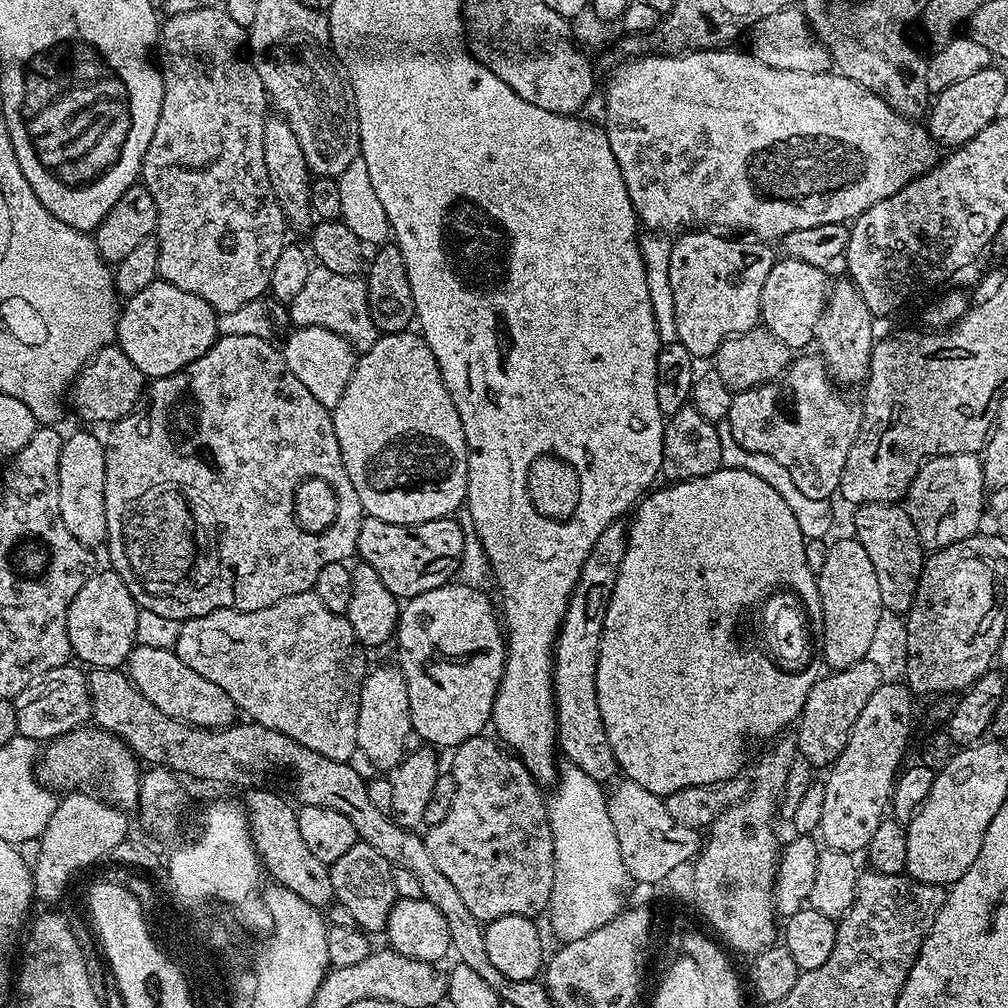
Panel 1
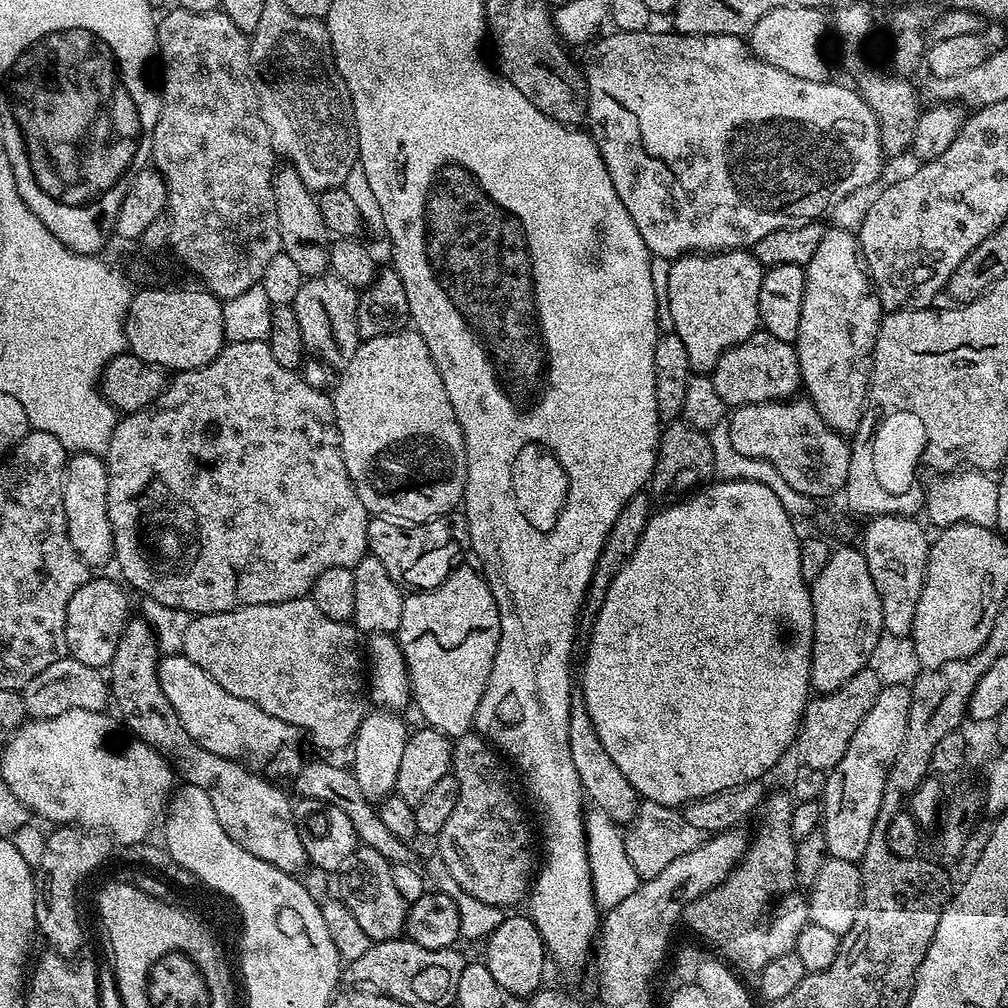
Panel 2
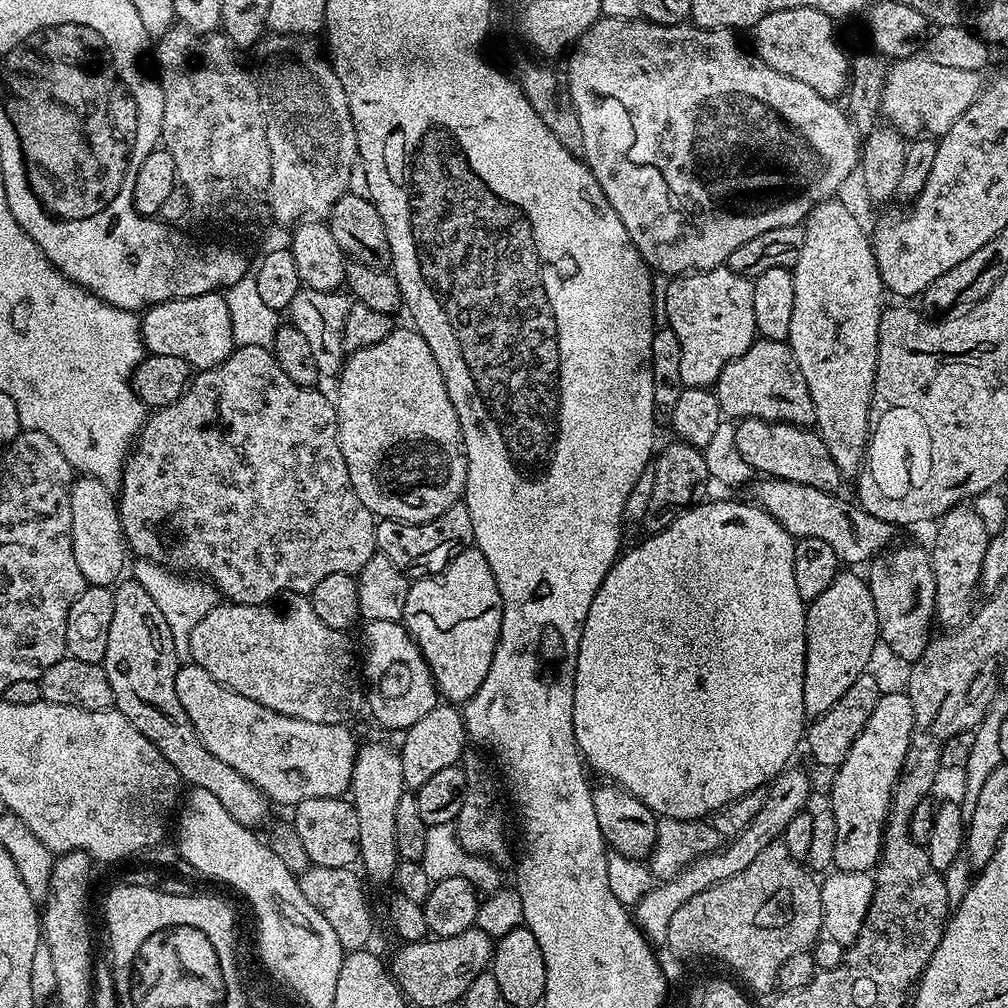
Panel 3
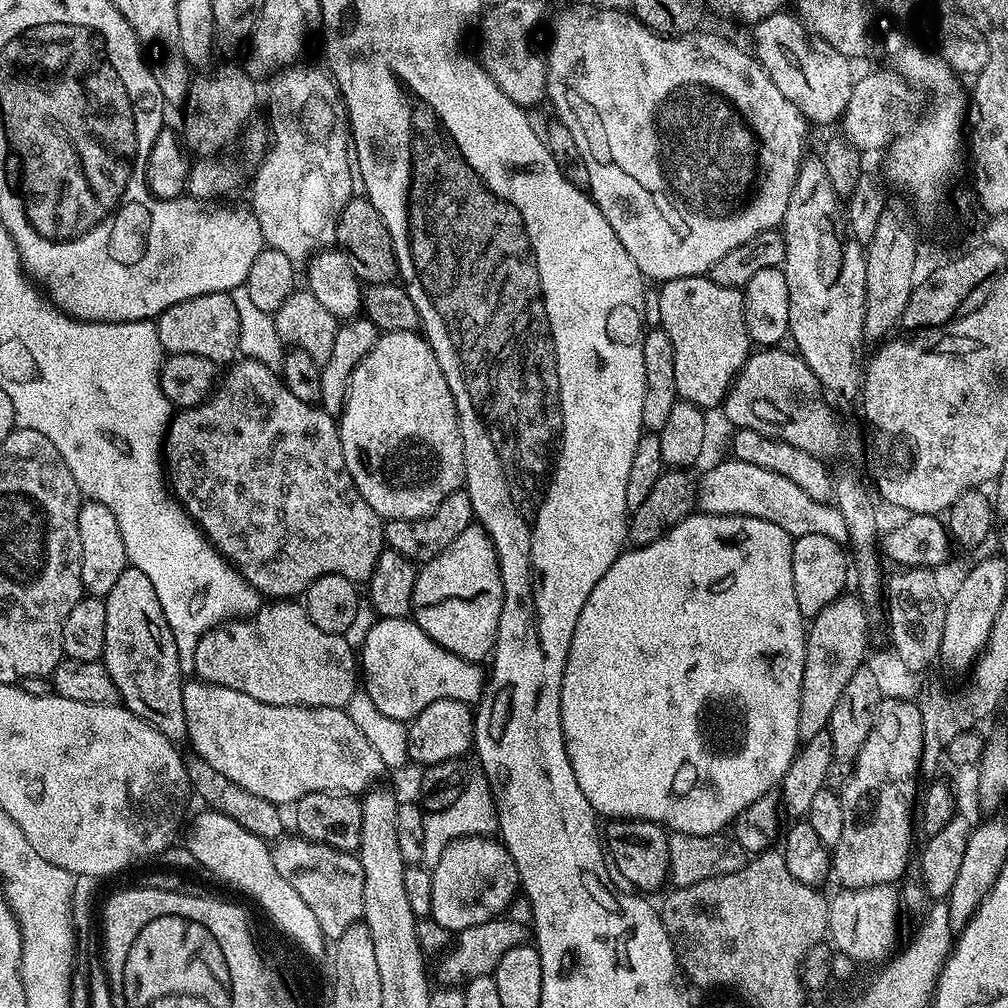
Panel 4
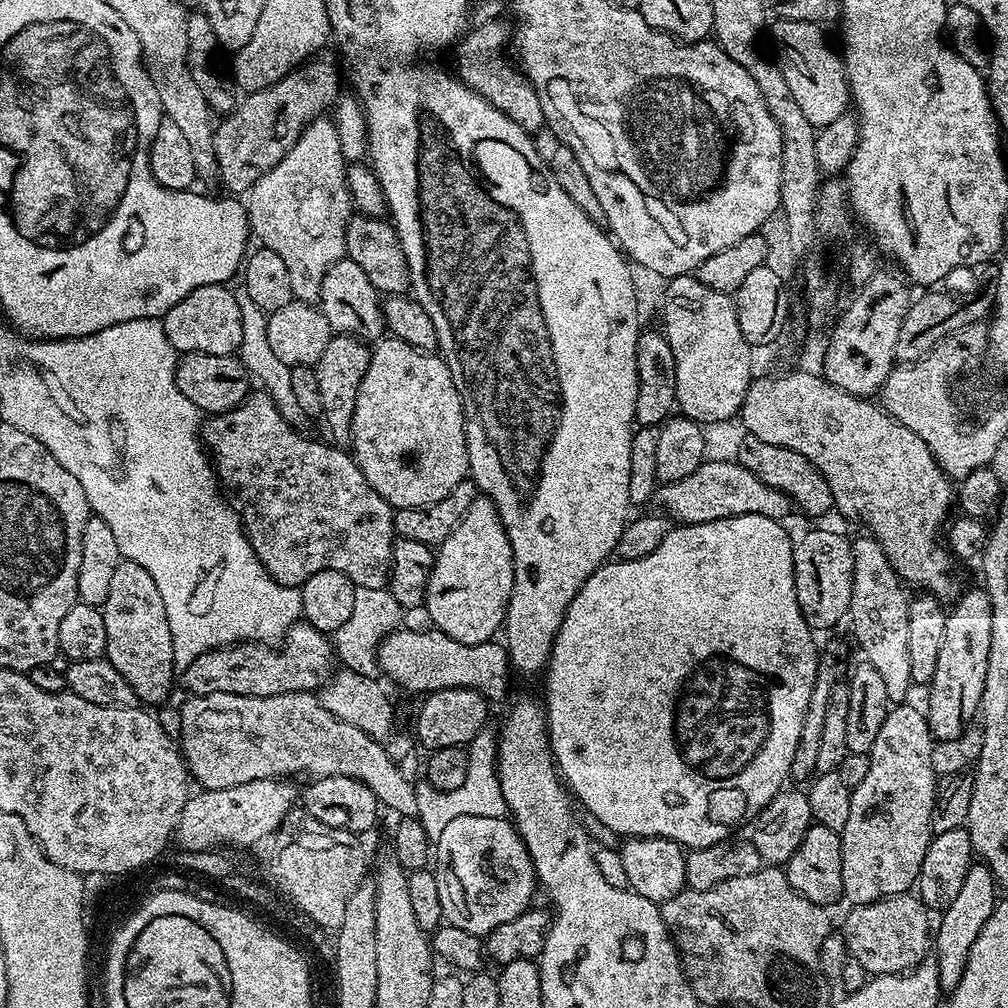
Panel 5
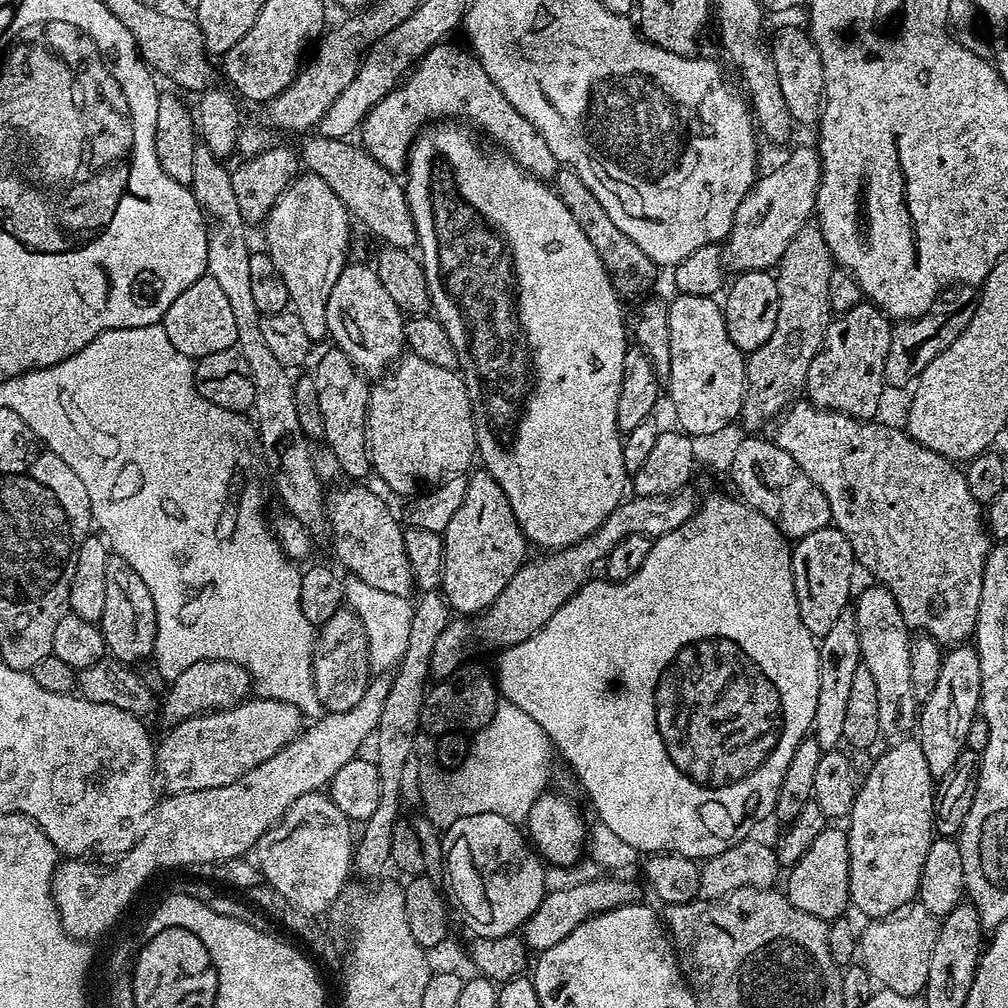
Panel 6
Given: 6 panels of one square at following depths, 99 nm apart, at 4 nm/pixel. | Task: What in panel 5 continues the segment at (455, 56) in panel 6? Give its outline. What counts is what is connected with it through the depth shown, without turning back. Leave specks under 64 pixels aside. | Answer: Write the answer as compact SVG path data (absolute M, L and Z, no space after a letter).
M499 18L476 28L472 26L461 35L454 48L456 51L454 72L465 86L474 90L486 102L490 102L490 106L506 114L506 118L516 122L522 130L536 134L539 128L545 127L542 102L538 102L538 94L523 75L515 67L508 68L504 47L507 49L510 44L510 28L503 22L504 20Z

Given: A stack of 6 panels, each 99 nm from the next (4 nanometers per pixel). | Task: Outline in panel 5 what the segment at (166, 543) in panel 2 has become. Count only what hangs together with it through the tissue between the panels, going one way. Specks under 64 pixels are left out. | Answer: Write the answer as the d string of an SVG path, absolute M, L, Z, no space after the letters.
M264 390L253 391L238 407L231 408L228 412L209 415L202 424L202 443L205 449L210 450L211 459L214 461L214 475L229 493L231 493L230 491L236 492L234 504L240 514L240 523L244 526L244 535L247 536L250 546L256 557L262 562L262 566L276 581L295 588L304 584L311 575L329 568L345 575L356 588L383 589L388 583L388 571L392 569L392 542L394 539L392 513L394 509L380 497L378 490L374 490L374 486L370 486L370 482L366 482L362 470L343 447L332 442L323 444L322 441L314 439L311 435L298 433L287 425Z

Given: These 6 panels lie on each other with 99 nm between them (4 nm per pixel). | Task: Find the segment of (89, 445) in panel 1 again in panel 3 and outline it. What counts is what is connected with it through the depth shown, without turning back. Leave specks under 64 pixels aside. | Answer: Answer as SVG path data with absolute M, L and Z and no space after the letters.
M81 475L73 479L70 490L70 518L74 562L82 570L85 585L107 588L121 579L126 541L120 525L120 510L113 489L98 478Z

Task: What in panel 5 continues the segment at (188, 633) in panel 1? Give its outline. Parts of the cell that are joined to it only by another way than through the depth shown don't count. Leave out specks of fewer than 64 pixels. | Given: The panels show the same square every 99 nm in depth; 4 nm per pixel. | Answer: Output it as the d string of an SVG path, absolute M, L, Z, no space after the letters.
M297 622L288 629L282 647L272 647L264 642L245 642L230 644L227 648L215 648L206 654L198 654L198 658L188 661L187 668L183 669L184 684L193 696L206 694L242 694L243 696L281 696L287 692L311 692L324 688L333 677L334 649L329 637L319 632L305 622Z

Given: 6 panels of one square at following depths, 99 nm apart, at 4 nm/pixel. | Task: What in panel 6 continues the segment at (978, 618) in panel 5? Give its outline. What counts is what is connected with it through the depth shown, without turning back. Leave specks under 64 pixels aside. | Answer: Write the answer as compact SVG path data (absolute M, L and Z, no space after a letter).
M956 646L944 652L938 682L930 692L930 698L922 701L918 708L918 742L933 778L947 776L954 762L958 762L958 758L966 751L966 734L970 734L970 722L977 720L980 712L981 686L982 670L975 647Z

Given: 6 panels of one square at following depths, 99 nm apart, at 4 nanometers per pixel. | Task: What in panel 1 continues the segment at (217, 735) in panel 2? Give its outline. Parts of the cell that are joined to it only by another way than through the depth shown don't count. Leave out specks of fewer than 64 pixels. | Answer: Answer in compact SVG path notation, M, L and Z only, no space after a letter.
M137 644L128 655L126 672L136 689L170 718L178 718L195 728L213 730L237 723L238 709L230 694L214 686L214 682L202 678L202 674L190 670L190 666L186 666L173 649Z

